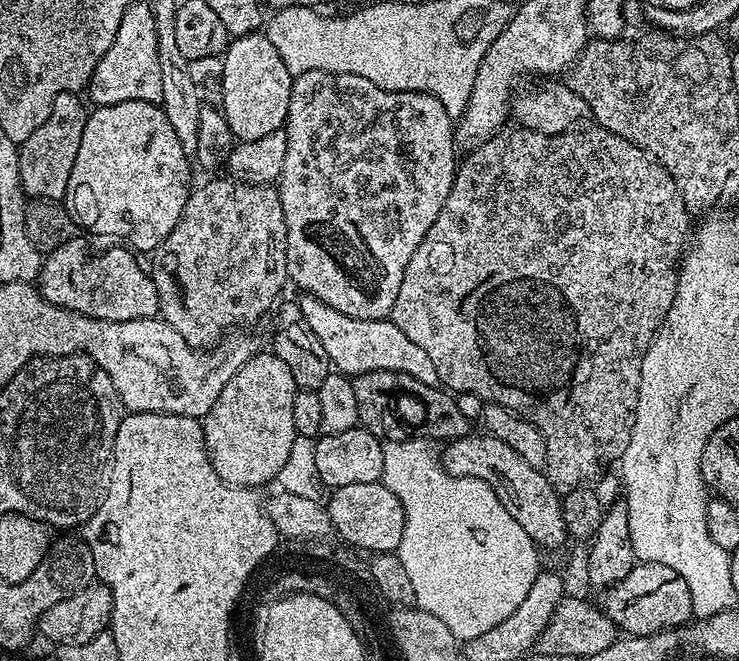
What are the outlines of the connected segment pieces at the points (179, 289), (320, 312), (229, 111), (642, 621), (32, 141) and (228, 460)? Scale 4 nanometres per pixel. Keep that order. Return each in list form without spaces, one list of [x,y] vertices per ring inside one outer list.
[[[208,178],[201,188],[193,187],[188,193],[188,201],[182,210],[182,218],[170,234],[166,234],[164,241],[159,244],[155,252],[151,253],[152,268],[150,264],[150,275],[154,286],[158,290],[160,299],[159,315],[163,323],[172,327],[172,330],[180,335],[182,340],[188,343],[188,347],[197,350],[208,350],[213,346],[219,345],[225,339],[227,328],[229,330],[243,329],[243,324],[256,324],[264,315],[273,311],[274,305],[281,299],[280,291],[284,284],[289,283],[288,278],[288,247],[286,246],[286,218],[282,214],[282,202],[280,201],[280,189],[272,184],[247,184],[238,182],[231,178],[216,180],[220,178]]]
[[[307,294],[299,297],[298,303],[302,310],[302,318],[314,330],[318,342],[326,349],[326,358],[332,363],[335,371],[343,376],[361,376],[370,371],[370,366],[394,366],[397,372],[409,372],[418,382],[426,382],[426,386],[440,384],[438,370],[434,370],[434,362],[418,346],[418,342],[410,342],[402,330],[392,321],[387,320],[363,320],[362,318],[350,318],[342,314],[342,310],[334,310],[334,306],[326,306],[318,298]]]
[[[254,31],[248,36],[235,37],[222,53],[224,65],[220,68],[220,100],[226,122],[230,126],[233,137],[237,141],[263,138],[266,134],[274,134],[274,130],[283,128],[290,110],[290,94],[294,77],[286,70],[286,62],[278,58],[278,50],[274,50],[274,42],[270,42],[267,34]]]
[[[637,562],[630,574],[626,574],[626,578],[616,581],[607,589],[605,596],[608,597],[605,598],[604,604],[602,603],[603,611],[615,622],[617,629],[628,636],[652,636],[656,632],[676,630],[687,625],[694,616],[690,602],[690,586],[686,586],[686,578],[674,574],[670,566]]]
[[[63,92],[54,98],[54,106],[50,118],[30,134],[24,143],[19,145],[20,149],[20,186],[24,189],[25,197],[33,201],[46,200],[49,202],[60,202],[67,197],[68,183],[70,182],[70,170],[74,170],[74,158],[78,158],[78,146],[82,142],[82,130],[86,130],[89,109],[84,108],[85,101],[74,92]]]
[[[271,350],[257,351],[226,382],[226,390],[218,394],[218,402],[212,404],[212,409],[203,417],[204,441],[208,447],[208,457],[218,474],[228,484],[235,488],[259,489],[260,484],[268,484],[277,479],[279,470],[286,463],[290,455],[290,448],[294,444],[296,431],[294,430],[294,394],[297,392],[294,374]]]

